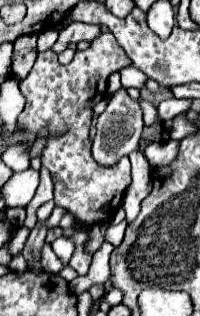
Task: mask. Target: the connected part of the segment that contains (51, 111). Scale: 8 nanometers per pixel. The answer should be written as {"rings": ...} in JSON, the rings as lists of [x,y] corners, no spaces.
{"rings":[[[104,31],[90,43],[86,51],[76,51],[74,59],[68,65],[58,63],[58,55],[52,53],[52,49],[38,53],[32,71],[20,83],[20,91],[26,97],[26,107],[20,113],[18,129],[22,133],[40,133],[42,129],[48,129],[46,145],[40,153],[40,159],[42,167],[50,171],[54,181],[54,203],[70,211],[76,217],[76,223],[80,223],[80,227],[64,229],[64,235],[70,235],[76,243],[70,267],[78,275],[84,275],[92,261],[92,255],[86,255],[82,249],[88,229],[94,223],[108,221],[116,213],[122,201],[122,193],[130,185],[128,157],[120,159],[114,167],[102,167],[90,155],[90,137],[88,137],[94,97],[98,103],[106,95],[106,81],[110,73],[130,65],[132,61],[120,49],[112,33]]]}

